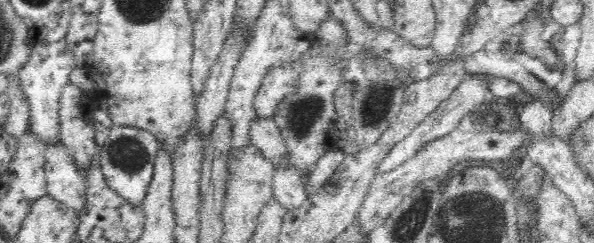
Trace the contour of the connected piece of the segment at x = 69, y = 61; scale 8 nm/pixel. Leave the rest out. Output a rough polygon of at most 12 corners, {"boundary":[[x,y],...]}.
{"boundary":[[66,43],[31,45],[17,78],[29,129],[60,142],[60,95],[75,56]]}

